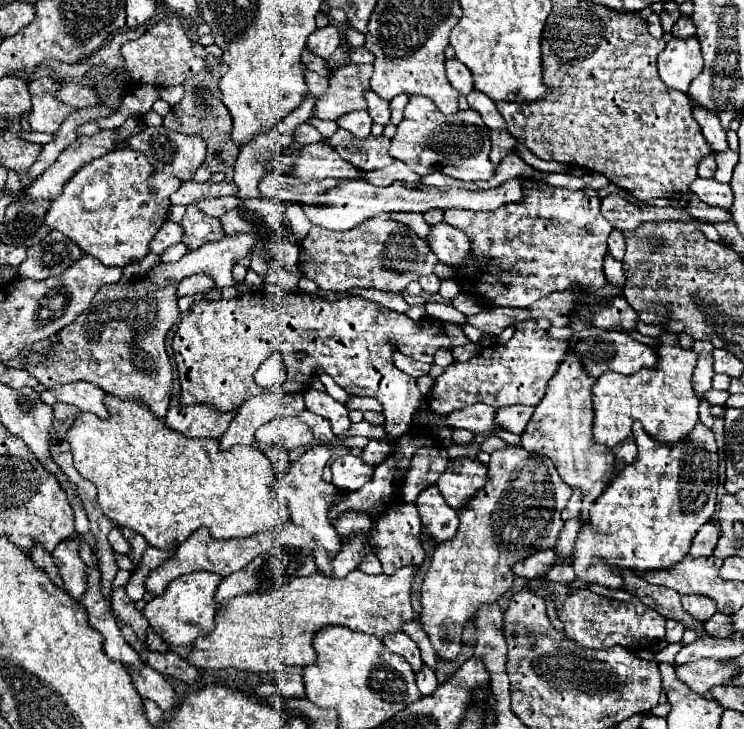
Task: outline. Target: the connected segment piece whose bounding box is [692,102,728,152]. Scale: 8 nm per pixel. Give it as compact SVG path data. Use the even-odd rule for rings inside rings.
M692 102L692 114L694 114L694 120L700 124L704 138L714 148L714 152L728 150L726 132L722 130L718 116L712 114L712 110L702 110L702 106L694 106L694 102Z

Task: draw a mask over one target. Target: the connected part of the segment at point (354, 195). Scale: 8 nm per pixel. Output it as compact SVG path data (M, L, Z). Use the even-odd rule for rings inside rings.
M522 178L506 180L494 190L462 190L462 188L436 188L426 184L410 184L410 182L394 182L386 188L378 188L364 180L348 180L338 184L324 194L318 194L316 202L310 206L302 206L306 218L320 228L326 230L350 230L360 222L382 214L382 212L428 212L432 208L468 208L468 210L496 210L510 202L520 202L524 196Z

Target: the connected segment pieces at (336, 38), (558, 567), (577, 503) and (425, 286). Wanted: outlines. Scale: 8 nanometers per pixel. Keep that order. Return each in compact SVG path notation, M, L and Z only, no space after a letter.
M328 24L324 28L314 30L314 34L310 34L308 38L308 50L312 50L316 56L320 58L328 58L334 54L334 50L340 46L340 32L336 26Z
M555 564L552 569L548 572L546 580L542 586L546 586L548 582L561 582L569 584L576 579L573 567L568 564Z
M572 494L572 498L568 500L568 504L562 510L562 520L578 518L580 516L580 506L582 506L582 500L574 500L574 494Z
M428 274L426 278L420 278L420 286L422 286L422 290L428 292L428 294L438 294L440 280L438 280L434 274Z

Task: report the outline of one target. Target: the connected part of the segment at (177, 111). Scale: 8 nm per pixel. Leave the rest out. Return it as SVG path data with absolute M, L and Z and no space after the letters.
M208 54L204 70L184 82L184 90L186 90L184 98L182 98L182 102L178 102L178 106L174 106L164 116L164 128L174 130L174 132L182 132L182 134L198 134L198 136L202 136L202 140L208 144L208 156L206 156L204 164L212 172L224 172L228 176L228 180L230 180L240 148L234 146L234 142L230 142L232 116L230 116L228 108L224 106L222 92L218 88L218 82L226 74L226 70L228 70L228 64L224 60Z

